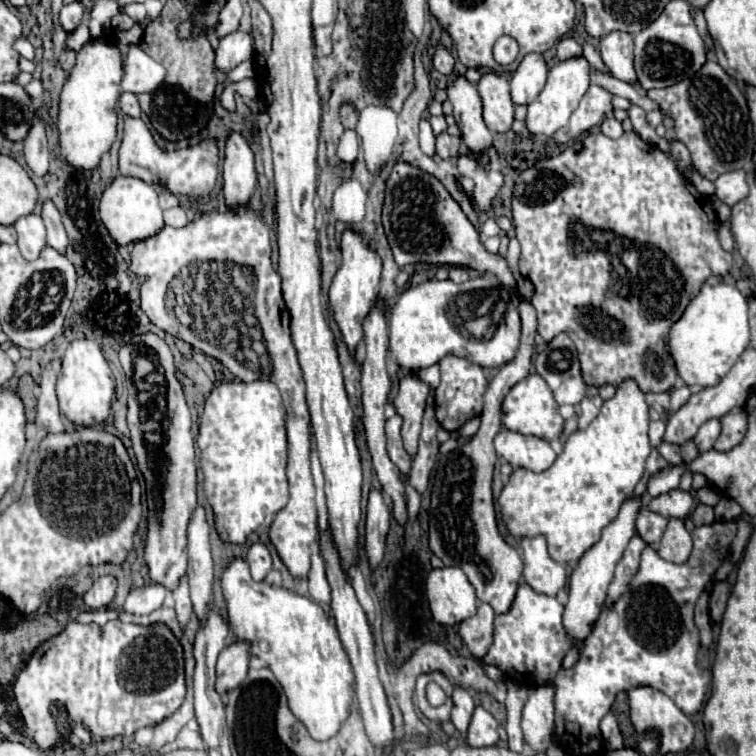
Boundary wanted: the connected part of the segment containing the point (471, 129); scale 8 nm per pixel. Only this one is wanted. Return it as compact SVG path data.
M455 76L455 80L447 86L447 96L453 104L453 116L461 128L467 148L471 152L485 152L493 138L481 116L483 102L477 86L471 84L465 76Z

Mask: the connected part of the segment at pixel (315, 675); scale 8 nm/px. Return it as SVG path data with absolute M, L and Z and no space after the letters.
M235 558L221 576L221 586L223 594L227 600L227 620L231 628L235 630L235 636L239 640L249 640L251 642L251 654L259 656L265 660L265 664L271 668L275 678L281 682L287 700L289 700L289 710L293 712L295 718L303 722L307 728L309 736L317 742L325 742L333 738L343 722L349 718L353 706L355 706L355 676L349 664L349 658L341 646L339 634L335 624L331 624L329 616L323 612L323 608L313 602L311 598L305 598L297 592L277 588L277 586L267 586L265 582L255 582L249 574L249 566L245 560Z

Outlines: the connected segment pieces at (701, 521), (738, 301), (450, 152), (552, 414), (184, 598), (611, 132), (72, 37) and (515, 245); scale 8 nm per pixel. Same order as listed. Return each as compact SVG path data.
M697 504L697 508L693 510L691 514L691 520L695 526L707 526L707 524L713 524L715 518L713 518L713 508L711 506L705 506L705 504Z
M725 282L703 284L699 296L691 300L679 322L673 324L669 334L669 350L675 360L677 372L687 386L715 386L739 360L749 346L747 298Z
M441 132L437 136L437 154L441 158L455 158L459 154L459 146L461 146L459 136L451 136L447 132Z
M529 374L525 380L517 382L509 394L503 400L503 426L519 432L519 434L531 434L543 440L559 438L563 432L563 418L559 414L559 404L553 398L551 388L539 374Z
M183 576L183 580L179 582L179 586L173 590L173 598L175 598L175 610L177 610L177 618L181 622L181 626L187 624L189 616L191 616L191 596L189 596L189 584L187 584L187 576Z
M609 116L609 118L605 118L601 122L601 132L605 136L609 136L609 138L619 138L623 134L623 128L621 128L621 122L619 120L615 120L613 116Z
M85 16L85 20L81 22L81 26L75 30L75 32L71 32L69 34L69 38L67 38L67 46L69 48L73 48L73 50L79 50L83 44L87 44L91 40L91 36L89 36L89 28L87 28L87 16Z
M511 238L509 242L509 252L507 252L507 262L509 262L509 268L513 272L515 278L521 278L519 270L517 270L517 260L519 260L519 242L515 238Z

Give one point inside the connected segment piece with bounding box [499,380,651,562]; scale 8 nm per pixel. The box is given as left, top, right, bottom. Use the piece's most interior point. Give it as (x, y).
(569, 504)

